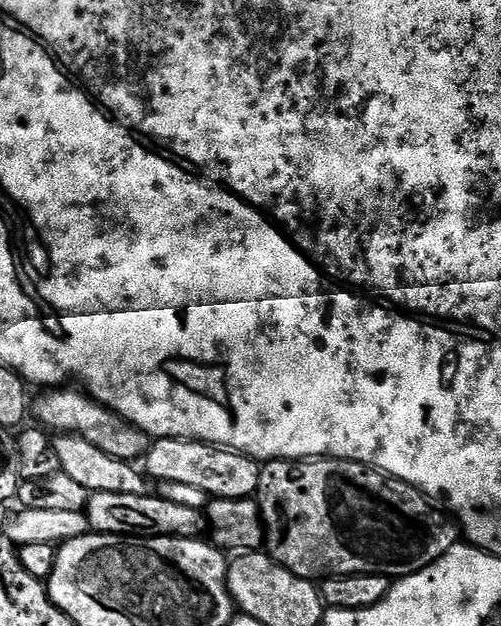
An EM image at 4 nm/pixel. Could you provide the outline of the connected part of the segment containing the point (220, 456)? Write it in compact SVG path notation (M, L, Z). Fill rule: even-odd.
M161 438L152 441L145 459L146 473L156 483L172 482L201 488L211 498L249 498L259 489L260 463L248 454L213 446L210 442L192 442L189 438Z

